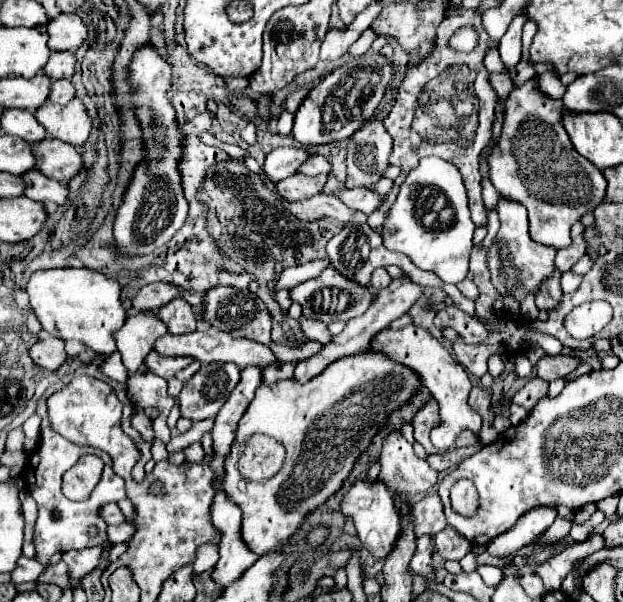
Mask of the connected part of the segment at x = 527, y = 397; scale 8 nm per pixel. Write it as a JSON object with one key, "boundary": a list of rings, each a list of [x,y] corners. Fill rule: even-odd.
{"boundary":[[[531,378],[515,396],[513,402],[521,404],[527,412],[533,410],[533,406],[547,394],[547,382],[543,382],[541,378]]]}

